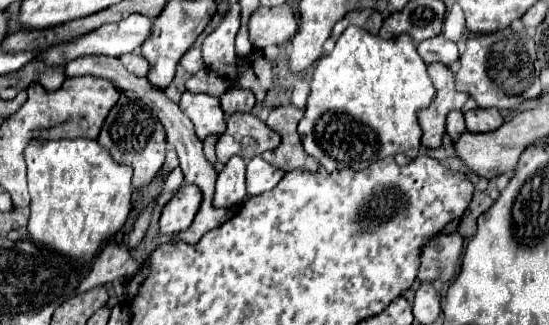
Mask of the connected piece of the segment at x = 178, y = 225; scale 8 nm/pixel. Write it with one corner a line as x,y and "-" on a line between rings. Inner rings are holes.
189,184
183,186
163,208
163,214
159,220
161,232
167,236
173,236
189,228
199,210
199,204
201,204
201,190

